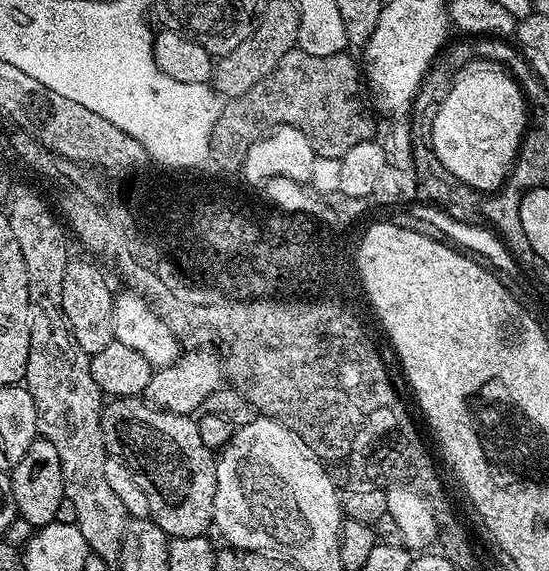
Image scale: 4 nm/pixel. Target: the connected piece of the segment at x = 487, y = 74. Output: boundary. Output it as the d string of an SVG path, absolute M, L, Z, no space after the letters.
M486 58L467 61L453 74L449 93L433 120L433 149L455 178L483 193L495 192L505 184L530 121L528 99L523 94L512 73Z

